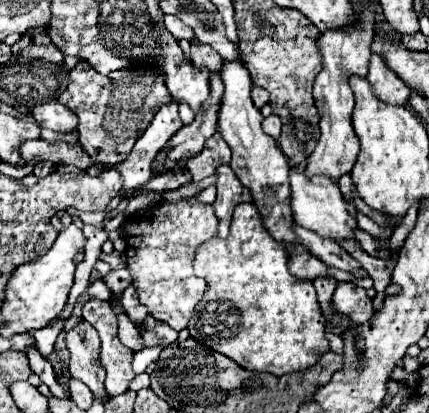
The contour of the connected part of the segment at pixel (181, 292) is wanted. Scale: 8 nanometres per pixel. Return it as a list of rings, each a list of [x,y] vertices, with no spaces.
[[[192,197],[176,203],[158,201],[122,223],[126,267],[132,275],[132,285],[138,291],[138,301],[156,321],[168,323],[176,331],[188,325],[194,307],[202,301],[206,291],[204,279],[198,279],[192,271],[192,261],[196,249],[214,237],[216,229],[218,223],[212,207]]]

